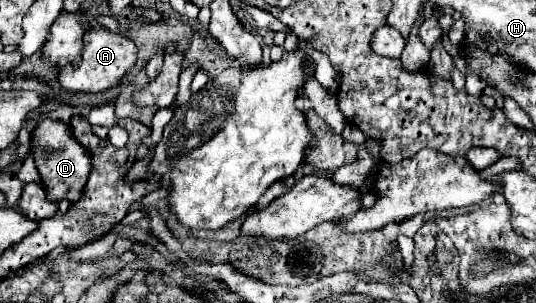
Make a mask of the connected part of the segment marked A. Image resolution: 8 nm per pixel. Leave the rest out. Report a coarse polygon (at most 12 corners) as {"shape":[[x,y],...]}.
{"shape":[[94,25],[62,89],[100,93],[136,63],[130,39]]}

